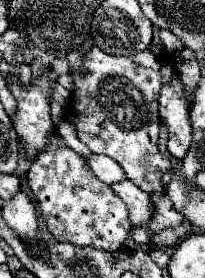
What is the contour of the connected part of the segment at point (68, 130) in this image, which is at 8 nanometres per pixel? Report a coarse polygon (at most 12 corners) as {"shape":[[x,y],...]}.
{"shape":[[69,120],[59,122],[59,136],[77,154],[89,158],[93,152],[77,138]]}

